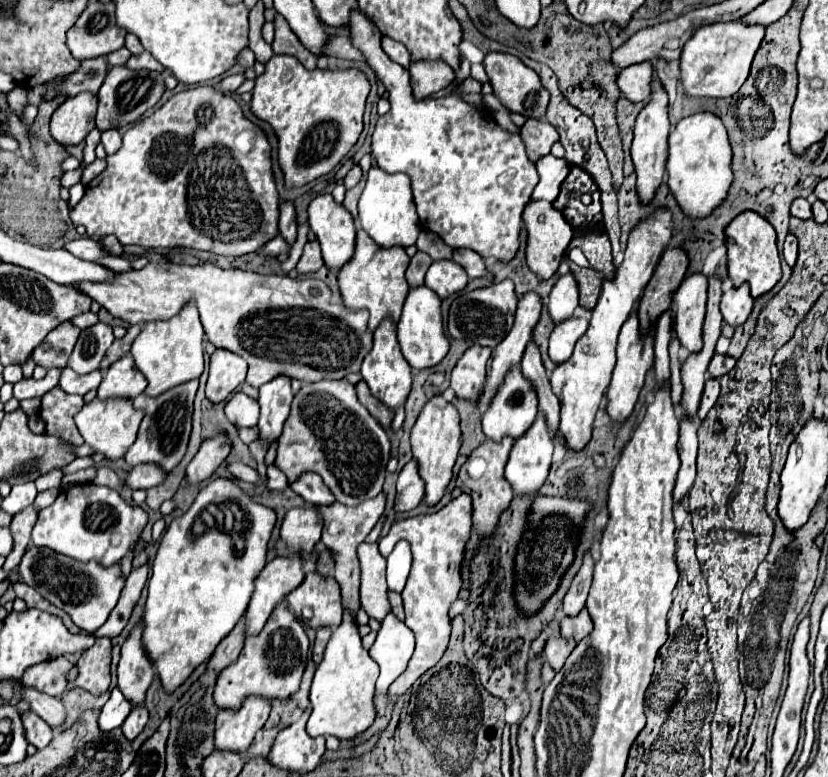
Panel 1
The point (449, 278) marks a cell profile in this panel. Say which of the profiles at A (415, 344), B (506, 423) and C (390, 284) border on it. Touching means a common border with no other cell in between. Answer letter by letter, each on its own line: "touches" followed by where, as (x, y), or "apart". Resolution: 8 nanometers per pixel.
A: touches (433, 292)
B: apart
C: apart

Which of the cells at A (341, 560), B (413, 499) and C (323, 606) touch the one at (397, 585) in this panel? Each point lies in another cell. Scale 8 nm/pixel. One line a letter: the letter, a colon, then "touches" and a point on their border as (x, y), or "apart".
A: apart
B: apart
C: apart

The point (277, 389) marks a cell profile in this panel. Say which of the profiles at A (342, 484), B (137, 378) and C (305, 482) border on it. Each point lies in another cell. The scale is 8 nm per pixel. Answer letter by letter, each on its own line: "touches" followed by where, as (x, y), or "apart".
A: touches (287, 417)
B: apart
C: apart

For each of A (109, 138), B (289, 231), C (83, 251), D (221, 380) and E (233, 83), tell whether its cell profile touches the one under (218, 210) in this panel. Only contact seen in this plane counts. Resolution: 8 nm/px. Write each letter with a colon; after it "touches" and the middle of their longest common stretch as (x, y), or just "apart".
A: touches (118, 148)
B: touches (278, 221)
C: touches (91, 237)
D: apart
E: touches (219, 91)

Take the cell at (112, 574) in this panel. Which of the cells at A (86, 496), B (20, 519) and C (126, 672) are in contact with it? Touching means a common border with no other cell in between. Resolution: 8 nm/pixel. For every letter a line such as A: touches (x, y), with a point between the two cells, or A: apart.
A: touches (73, 558)
B: touches (23, 555)
C: apart

